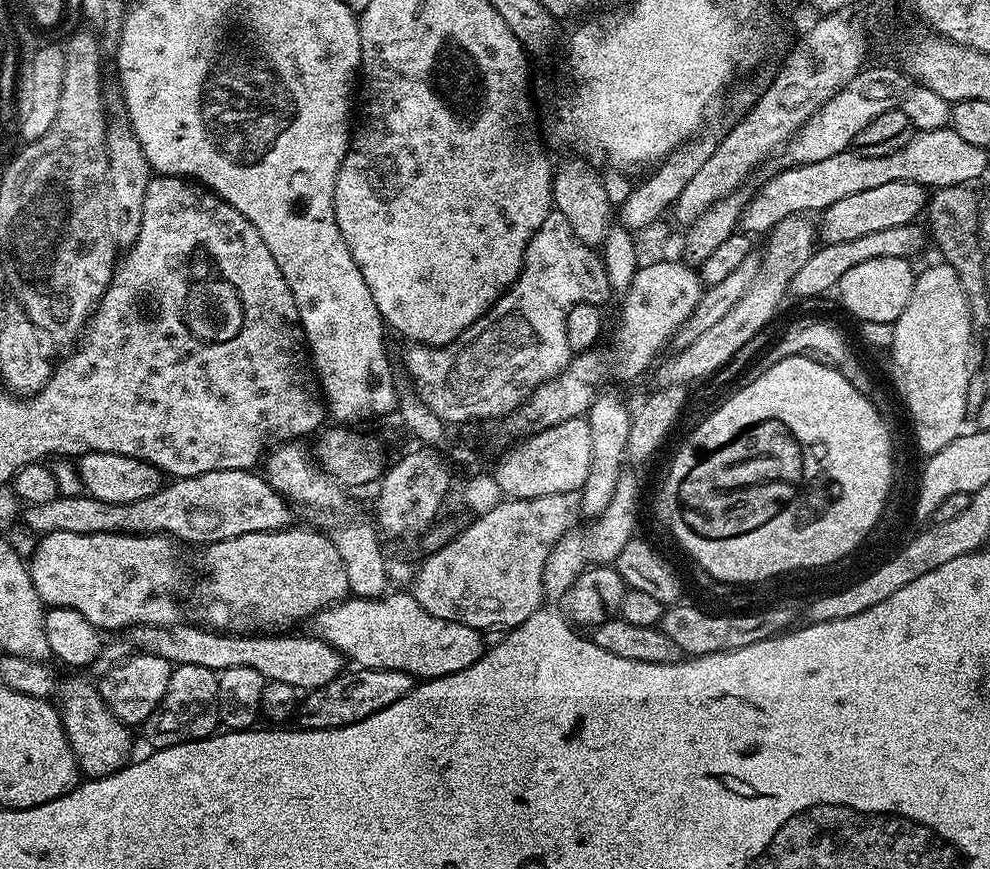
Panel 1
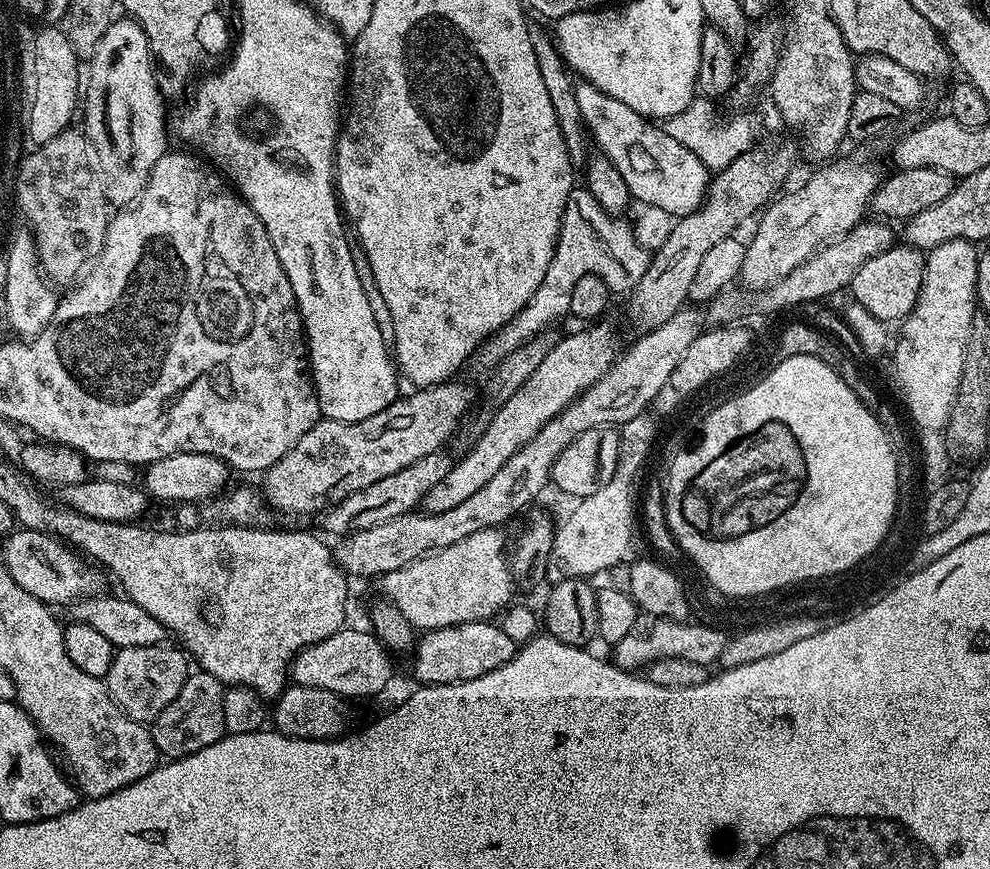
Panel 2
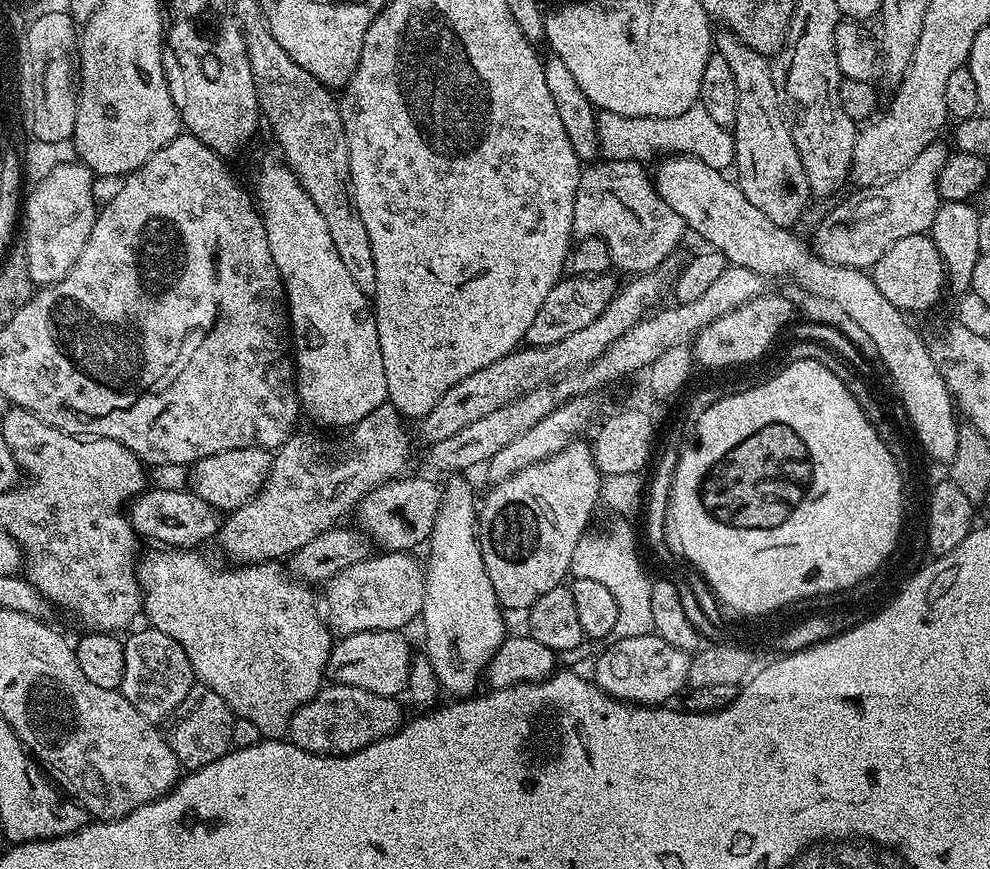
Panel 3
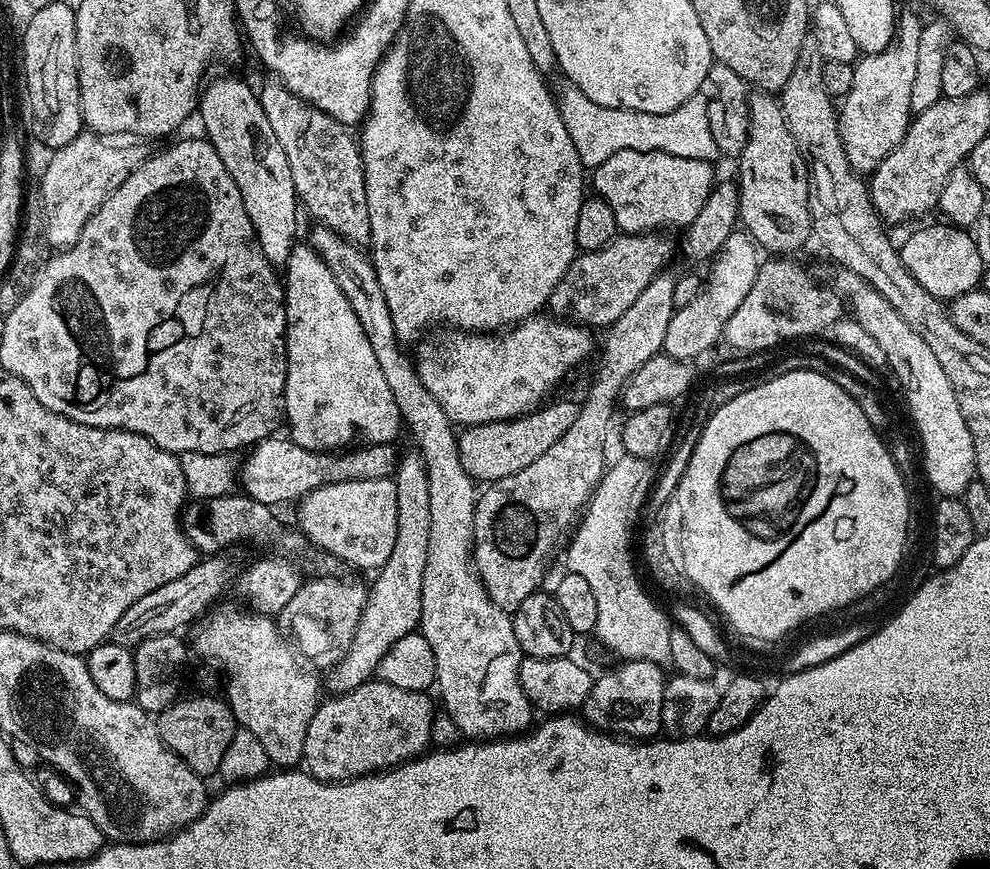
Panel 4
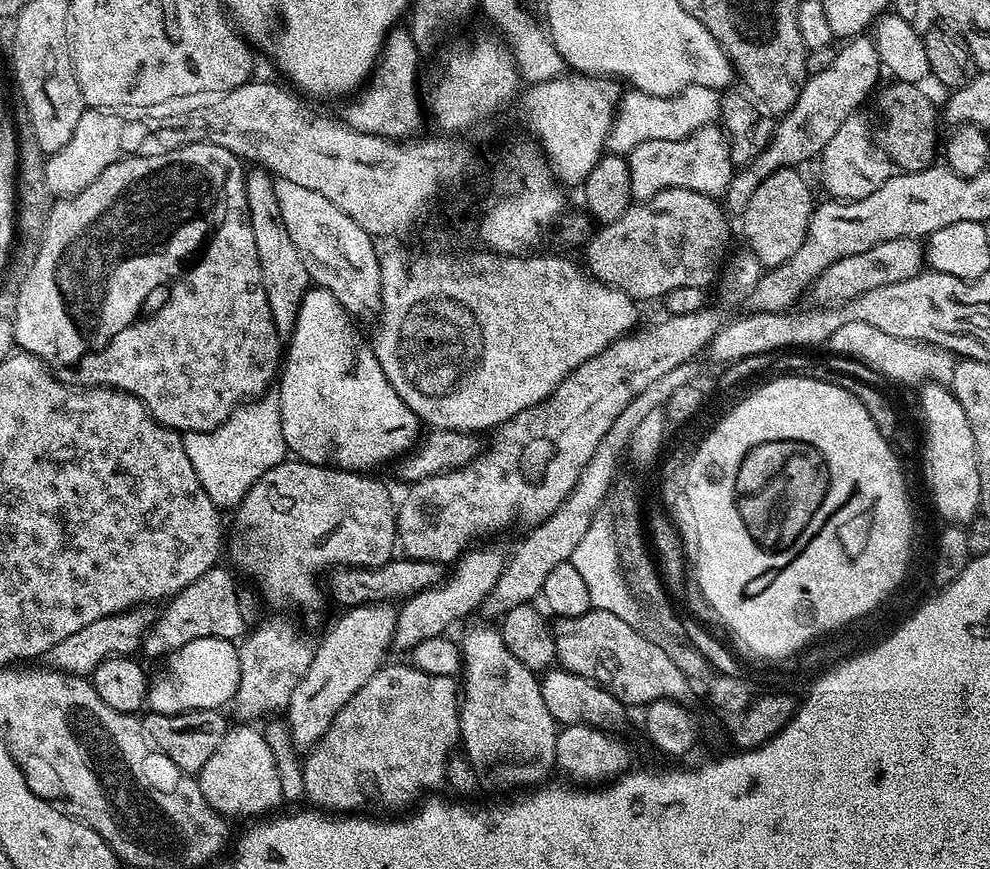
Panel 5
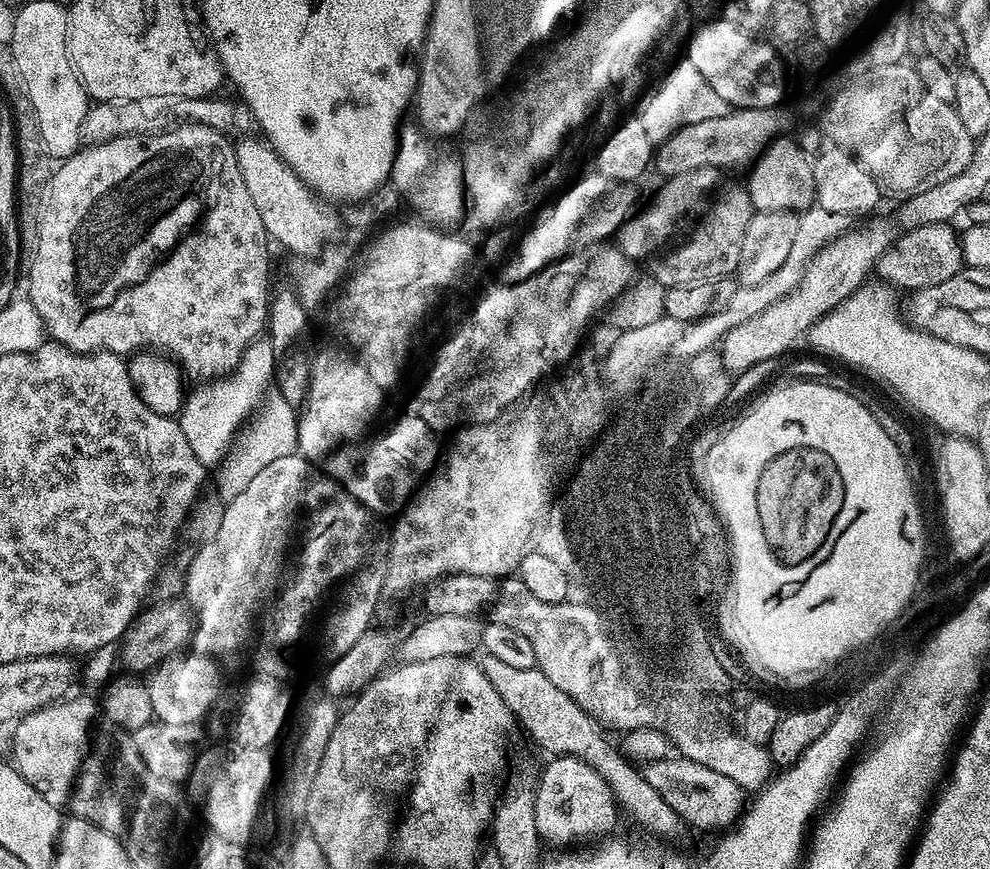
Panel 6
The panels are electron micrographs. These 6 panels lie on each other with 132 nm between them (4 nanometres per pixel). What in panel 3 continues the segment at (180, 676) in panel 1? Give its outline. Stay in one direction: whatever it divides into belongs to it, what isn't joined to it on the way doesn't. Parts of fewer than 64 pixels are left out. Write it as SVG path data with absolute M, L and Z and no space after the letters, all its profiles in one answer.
M199 682L192 685L190 694L182 698L182 702L173 710L168 719L163 721L162 731L170 750L178 758L181 769L195 770L202 766L210 766L218 758L222 758L233 747L232 743L232 711L226 706L214 690Z

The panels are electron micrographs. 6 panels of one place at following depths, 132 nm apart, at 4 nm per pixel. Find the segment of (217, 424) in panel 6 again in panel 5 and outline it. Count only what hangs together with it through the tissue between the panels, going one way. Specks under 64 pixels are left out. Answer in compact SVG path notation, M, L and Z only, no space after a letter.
M265 394L243 404L212 432L183 433L186 446L186 458L198 474L198 482L206 494L221 510L235 509L242 498L274 466L286 458L284 439L282 438L282 418L280 417L280 397L276 394Z

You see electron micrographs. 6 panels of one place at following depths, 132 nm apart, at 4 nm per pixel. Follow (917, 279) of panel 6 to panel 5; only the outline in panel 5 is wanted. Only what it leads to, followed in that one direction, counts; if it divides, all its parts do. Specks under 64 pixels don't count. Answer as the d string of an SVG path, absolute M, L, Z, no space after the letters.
M894 238L890 242L878 242L878 246L870 246L870 250L862 250L862 254L850 254L850 258L834 262L812 283L810 296L820 306L842 304L878 286L890 286L890 282L906 282L918 275L925 264L926 248L919 239Z

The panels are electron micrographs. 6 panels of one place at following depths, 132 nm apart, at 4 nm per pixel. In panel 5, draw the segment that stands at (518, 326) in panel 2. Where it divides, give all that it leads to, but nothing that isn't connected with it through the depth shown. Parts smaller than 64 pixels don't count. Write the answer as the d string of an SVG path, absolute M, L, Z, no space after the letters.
M720 126L700 128L695 136L689 136L687 140L651 140L650 142L642 142L642 146L638 146L633 152L627 153L626 159L630 166L632 199L636 202L649 200L654 198L654 194L671 188L694 190L713 198L720 198L728 191L730 178L734 171L732 145L725 129Z

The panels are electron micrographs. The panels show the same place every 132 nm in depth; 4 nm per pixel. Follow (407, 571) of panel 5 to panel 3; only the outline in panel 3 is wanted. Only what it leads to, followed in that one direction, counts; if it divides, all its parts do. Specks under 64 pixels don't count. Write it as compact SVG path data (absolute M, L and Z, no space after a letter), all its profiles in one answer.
M149 487L131 501L127 509L127 517L132 521L132 528L137 535L169 548L199 549L208 539L215 537L220 531L222 514L210 502L202 502L191 490L162 490Z

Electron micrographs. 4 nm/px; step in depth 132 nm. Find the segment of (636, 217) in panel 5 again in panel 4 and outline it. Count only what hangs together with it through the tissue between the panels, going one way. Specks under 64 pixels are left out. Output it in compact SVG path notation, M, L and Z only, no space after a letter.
M656 232L618 234L598 250L580 252L570 262L562 282L558 282L550 294L547 307L551 315L593 329L603 329L622 318L622 313L637 300L638 294L667 269L664 267L672 256L672 244L664 236L667 235Z

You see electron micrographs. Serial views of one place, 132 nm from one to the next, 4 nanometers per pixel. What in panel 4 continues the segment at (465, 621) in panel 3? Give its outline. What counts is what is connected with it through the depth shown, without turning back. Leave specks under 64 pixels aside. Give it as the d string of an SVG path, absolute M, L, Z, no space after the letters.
M316 226L310 237L310 243L316 253L330 266L330 274L342 286L342 294L346 294L346 302L358 314L358 322L366 330L366 338L370 338L370 347L374 350L374 358L378 358L378 366L382 366L382 374L386 374L386 386L394 394L394 402L400 411L401 421L412 431L416 439L415 447L424 457L424 465L428 471L430 486L430 550L426 550L426 570L422 574L422 614L418 630L430 642L434 650L434 666L436 667L435 687L440 688L440 700L443 711L448 712L454 720L454 725L460 731L461 737L473 741L494 740L519 736L527 733L533 727L534 709L532 703L520 685L520 661L522 653L518 646L518 638L514 638L512 617L503 608L498 607L490 598L487 588L480 581L480 574L472 563L472 527L478 499L478 484L472 475L462 466L460 451L456 445L457 429L449 420L446 410L420 384L413 361L400 353L401 340L396 336L394 322L390 318L390 306L386 306L386 294L382 294L382 286L376 277L369 253L363 247L351 244L334 230Z

